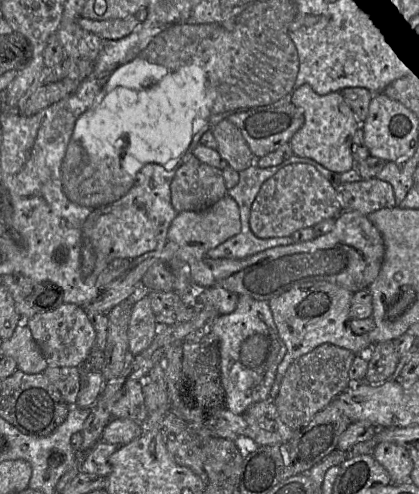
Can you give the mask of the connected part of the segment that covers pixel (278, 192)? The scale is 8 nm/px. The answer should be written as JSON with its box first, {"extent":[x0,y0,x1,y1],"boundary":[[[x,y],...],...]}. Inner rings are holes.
{"extent":[250,162,342,238],"boundary":[[[297,162],[282,167],[263,183],[251,207],[250,228],[259,238],[287,237],[325,219],[337,218],[342,212],[332,181],[313,165]]]}

